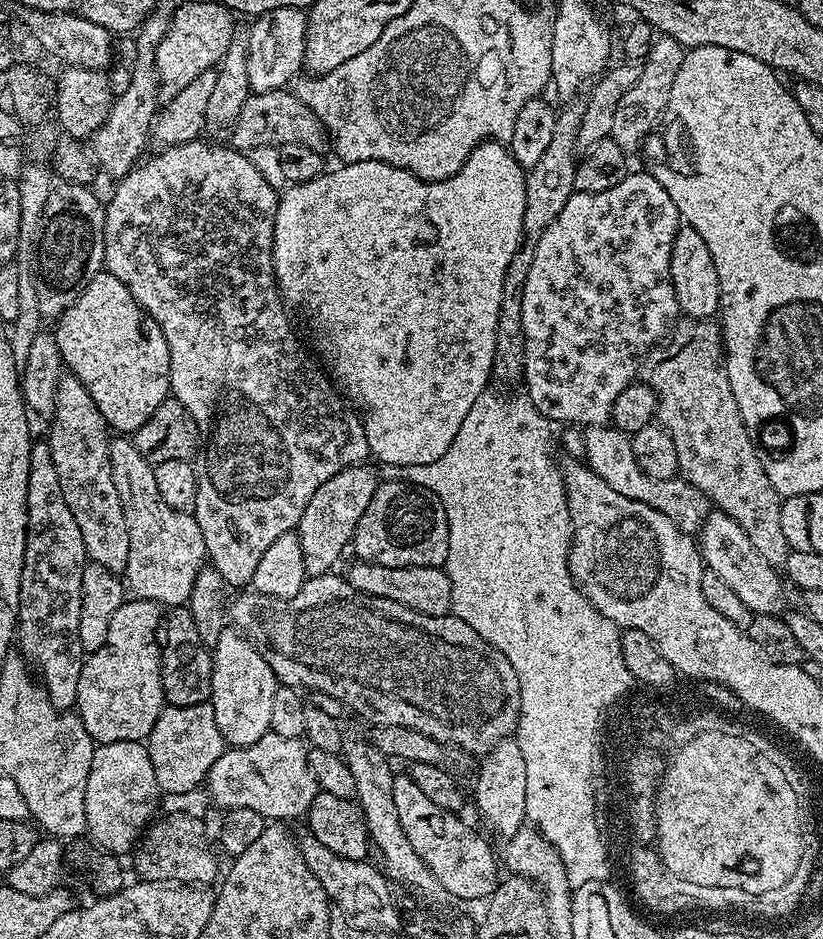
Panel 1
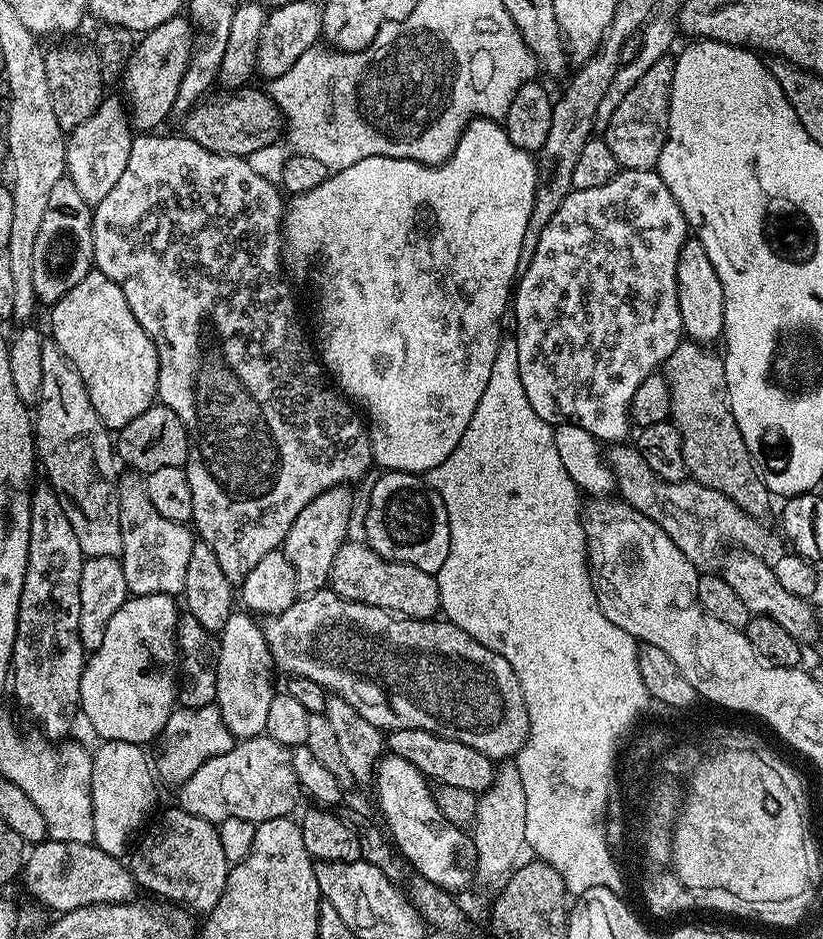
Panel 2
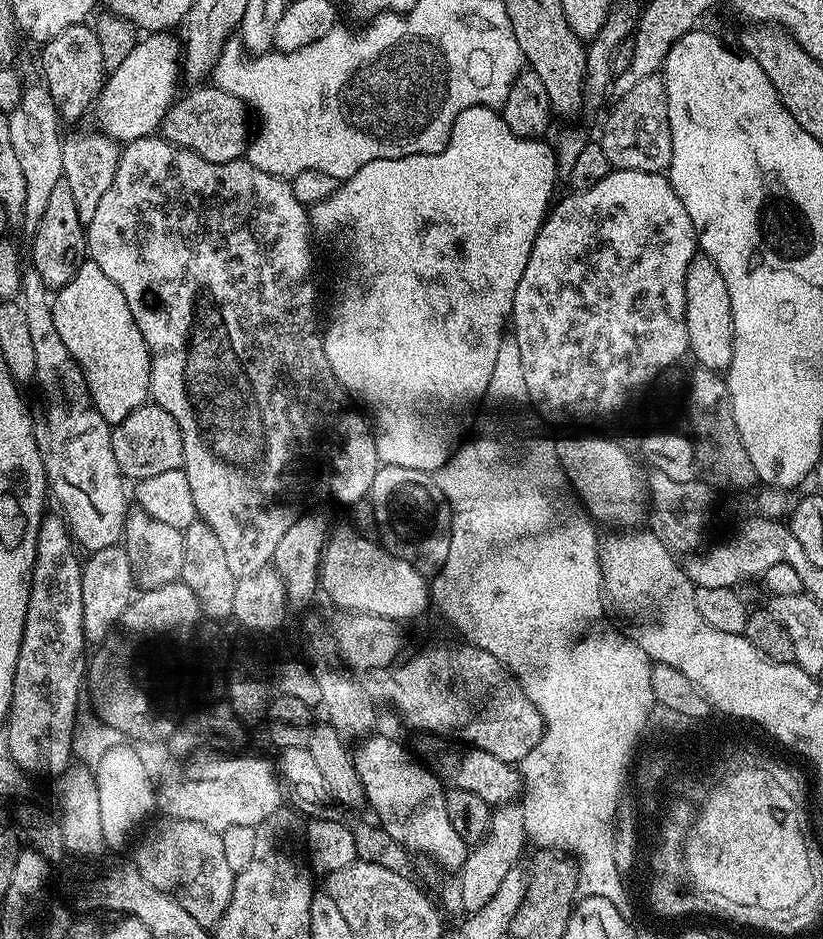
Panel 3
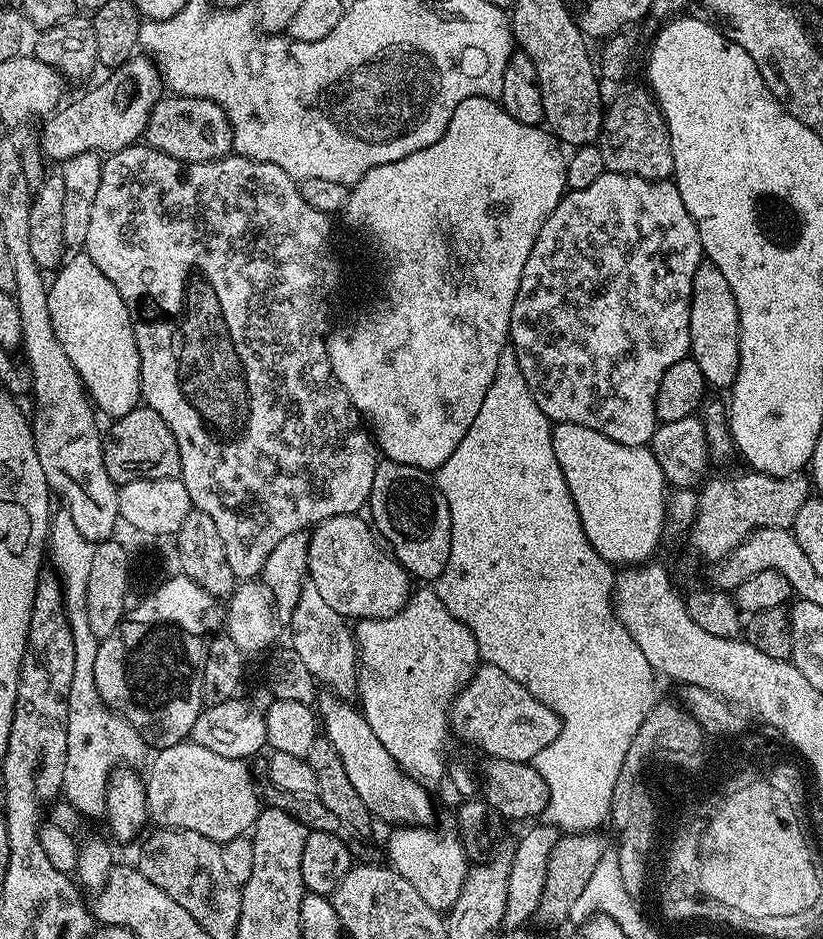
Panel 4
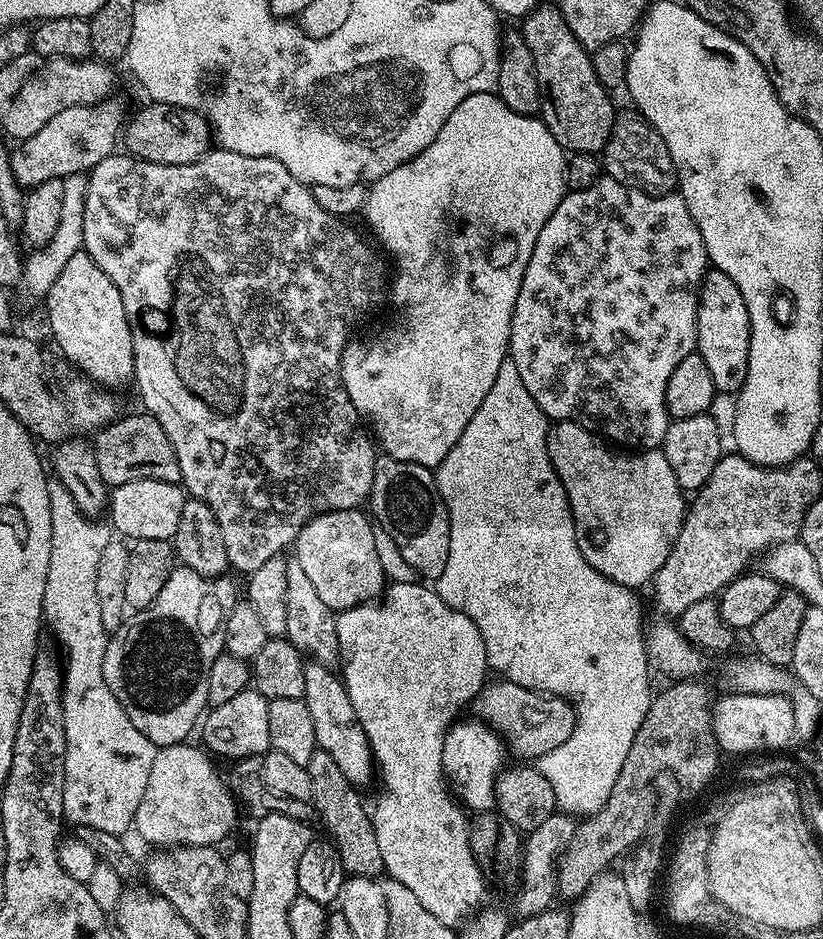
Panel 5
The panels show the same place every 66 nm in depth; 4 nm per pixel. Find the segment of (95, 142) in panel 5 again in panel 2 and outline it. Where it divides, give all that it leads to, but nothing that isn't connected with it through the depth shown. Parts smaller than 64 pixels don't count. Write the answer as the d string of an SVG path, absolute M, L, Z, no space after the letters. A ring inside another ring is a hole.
M183 15L170 18L162 26L139 37L122 77L124 92L132 99L130 120L137 129L159 129L156 127L164 119L172 116L172 107L178 98L178 86L182 82L182 74L186 74L186 66L192 56L193 47L194 24Z

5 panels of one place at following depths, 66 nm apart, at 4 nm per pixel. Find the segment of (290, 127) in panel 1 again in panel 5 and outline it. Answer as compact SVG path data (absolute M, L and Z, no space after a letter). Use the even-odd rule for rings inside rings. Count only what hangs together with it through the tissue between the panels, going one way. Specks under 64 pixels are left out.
M145 103L141 112L131 113L122 129L122 144L127 155L139 156L142 160L159 164L189 164L205 156L214 140L214 132L208 117L189 108L169 104ZM209 143L209 144L208 144Z

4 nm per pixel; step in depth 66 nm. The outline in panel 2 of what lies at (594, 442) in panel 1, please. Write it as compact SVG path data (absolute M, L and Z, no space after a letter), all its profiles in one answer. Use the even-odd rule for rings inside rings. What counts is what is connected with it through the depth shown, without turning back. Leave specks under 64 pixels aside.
M617 442L611 445L606 452L609 470L616 476L615 489L618 491L619 499L634 510L646 514L646 518L650 518L658 526L662 526L662 530L666 530L666 534L670 536L674 546L678 546L678 550L682 550L682 554L686 554L686 558L695 568L698 570L711 569L708 567L716 559L716 563L721 559L722 553L725 551L724 544L732 544L728 546L747 550L754 553L759 560L769 562L774 562L779 556L784 555L785 541L779 535L776 537L757 517L747 516L733 500L726 498L726 494L722 494L718 490L710 490L710 486L702 486L691 478L678 482L666 482L662 478L658 478L658 474L654 474L654 470L650 470L650 466L646 466L646 458L642 458L639 448L635 446L627 448L628 446L627 443Z

